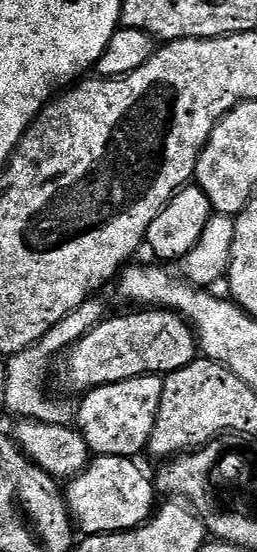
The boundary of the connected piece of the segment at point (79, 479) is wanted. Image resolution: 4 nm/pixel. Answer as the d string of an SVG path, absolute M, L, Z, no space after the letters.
M105 454L95 456L86 463L78 473L66 483L65 501L68 511L73 519L74 525L83 529L84 535L88 534L110 534L113 530L126 530L140 525L144 517L143 509L151 500L153 486L150 481L143 479L143 474L130 462L130 457Z

